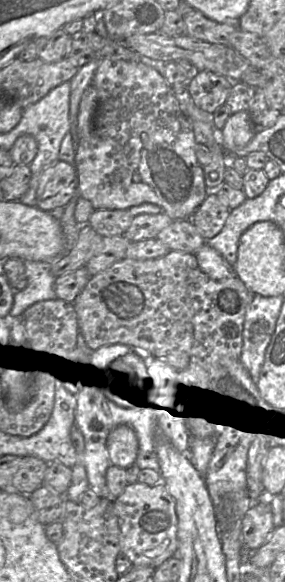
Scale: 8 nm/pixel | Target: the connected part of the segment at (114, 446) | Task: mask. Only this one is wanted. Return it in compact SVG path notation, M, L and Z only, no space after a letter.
M121 424L109 432L106 447L110 463L126 469L136 460L138 439L131 428Z

